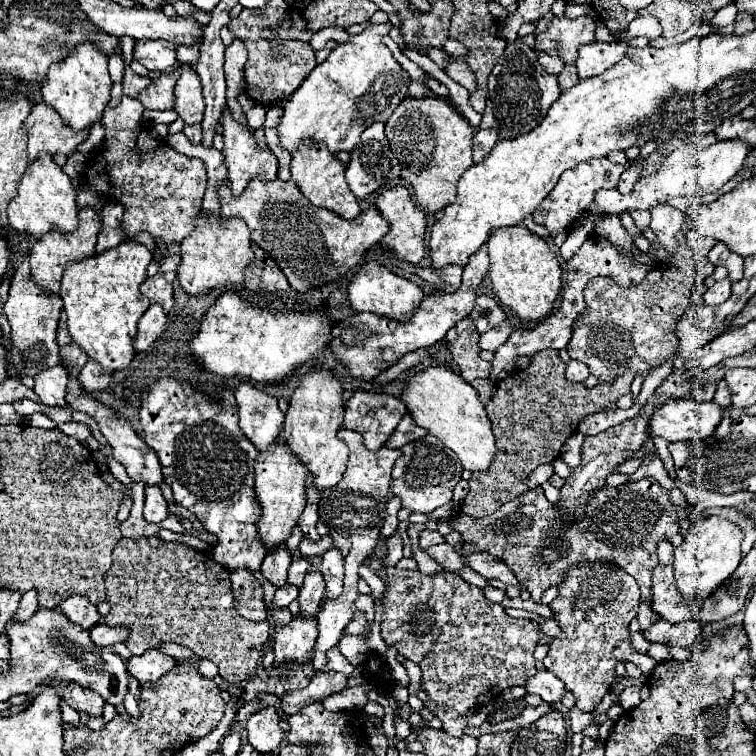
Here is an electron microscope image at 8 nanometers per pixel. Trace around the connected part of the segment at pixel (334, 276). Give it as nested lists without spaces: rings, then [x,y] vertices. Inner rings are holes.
[[[255,178],[239,198],[233,198],[231,192],[227,192],[227,184],[223,184],[219,196],[223,220],[233,216],[243,218],[251,230],[251,240],[279,264],[291,288],[297,292],[309,292],[311,288],[319,288],[323,282],[337,280],[349,272],[389,230],[375,206],[359,214],[355,224],[329,210],[313,206],[291,180],[283,182],[277,178],[265,182]]]

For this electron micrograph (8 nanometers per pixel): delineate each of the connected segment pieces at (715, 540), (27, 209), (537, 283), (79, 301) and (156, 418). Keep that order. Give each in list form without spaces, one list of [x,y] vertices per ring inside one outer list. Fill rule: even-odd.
[[[711,516],[701,522],[693,522],[683,544],[675,548],[673,562],[675,586],[687,602],[697,602],[697,606],[703,606],[703,602],[737,570],[741,562],[741,538],[743,534],[739,526],[729,520]]]
[[[39,156],[35,164],[31,164],[25,170],[25,176],[19,184],[19,194],[15,200],[11,200],[7,208],[9,224],[23,234],[29,234],[33,238],[41,238],[51,228],[57,228],[59,232],[75,232],[79,226],[79,208],[77,208],[77,188],[73,186],[73,180],[53,162],[51,156]]]
[[[525,224],[497,228],[487,240],[489,248],[489,278],[495,296],[509,306],[523,322],[537,322],[551,314],[553,304],[561,292],[563,274],[555,252],[543,238],[529,232]]]
[[[125,240],[119,246],[95,254],[79,264],[69,264],[61,282],[61,300],[67,312],[67,328],[71,338],[81,346],[81,350],[101,364],[105,374],[113,374],[131,364],[135,356],[135,334],[137,324],[149,300],[139,292],[139,286],[147,278],[147,266],[153,254],[149,248],[135,240]]]
[[[163,378],[143,396],[139,418],[143,440],[159,456],[163,478],[171,486],[175,502],[187,508],[209,534],[219,538],[213,548],[213,560],[227,570],[259,570],[265,554],[255,532],[259,504],[255,504],[251,488],[259,452],[239,428],[239,408],[233,392],[223,390],[221,398],[211,402],[189,384]]]

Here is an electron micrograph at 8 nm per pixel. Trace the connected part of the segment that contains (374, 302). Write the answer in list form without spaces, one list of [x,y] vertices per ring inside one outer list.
[[[375,260],[365,262],[349,284],[349,304],[355,312],[375,312],[389,320],[411,320],[411,316],[419,310],[421,300],[423,290],[417,284],[389,272]]]

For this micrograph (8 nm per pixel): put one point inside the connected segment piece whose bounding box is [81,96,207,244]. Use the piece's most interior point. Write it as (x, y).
(161, 191)

